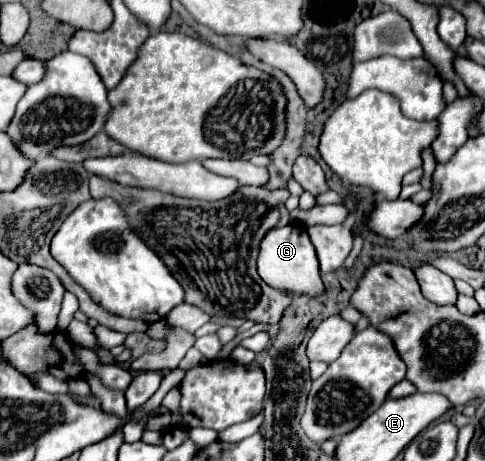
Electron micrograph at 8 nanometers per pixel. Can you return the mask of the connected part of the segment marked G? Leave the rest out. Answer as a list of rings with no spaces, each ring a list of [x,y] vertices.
[[[287,224],[285,228],[273,228],[271,232],[267,232],[267,236],[261,240],[257,268],[259,268],[259,276],[273,288],[291,290],[297,296],[301,294],[319,296],[323,292],[315,248],[309,240],[307,230],[303,230],[297,224]]]

